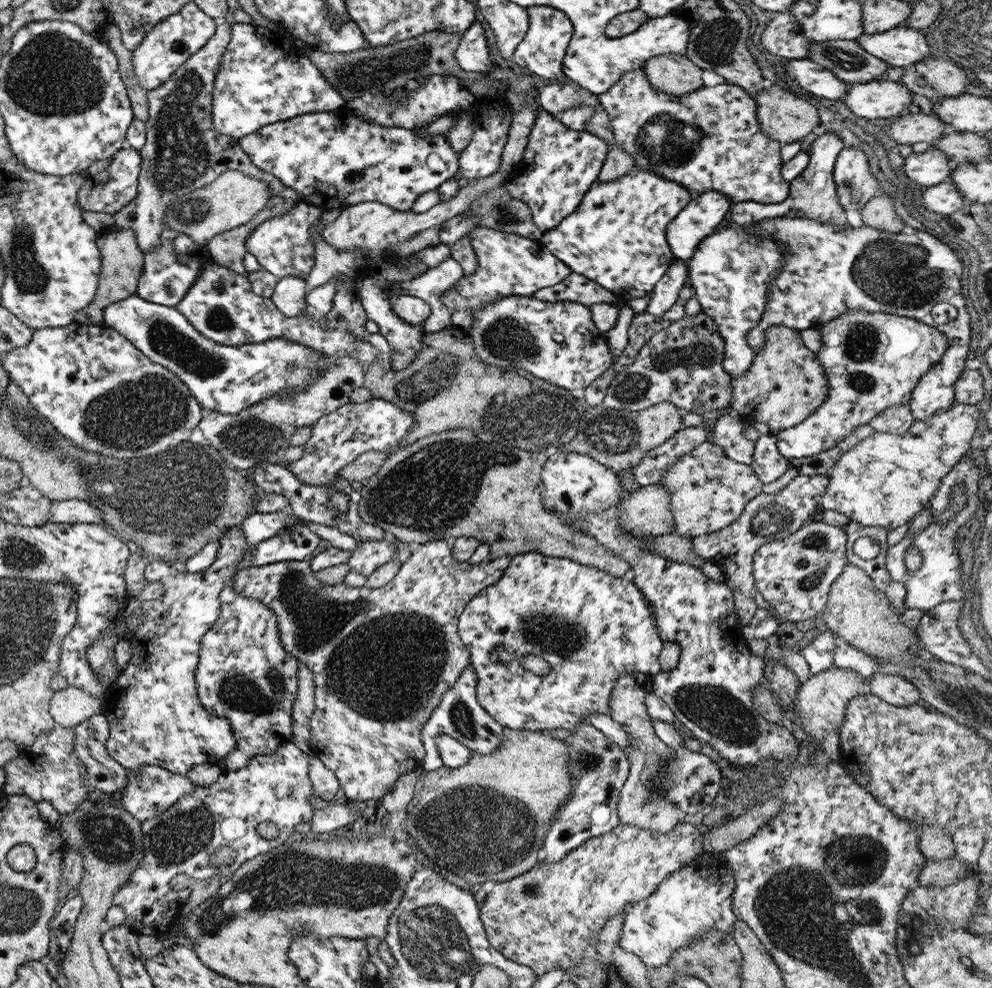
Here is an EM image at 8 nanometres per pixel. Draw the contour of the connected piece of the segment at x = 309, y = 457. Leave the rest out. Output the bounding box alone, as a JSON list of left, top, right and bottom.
[284,398,414,512]

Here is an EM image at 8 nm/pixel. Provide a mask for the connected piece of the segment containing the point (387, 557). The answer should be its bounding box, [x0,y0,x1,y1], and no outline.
[347,540,396,578]

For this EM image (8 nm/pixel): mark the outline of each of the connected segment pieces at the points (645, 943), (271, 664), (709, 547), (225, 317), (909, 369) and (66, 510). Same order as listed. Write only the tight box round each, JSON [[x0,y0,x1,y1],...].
[[618,852,737,968],[195,581,302,771],[692,474,830,599],[175,256,380,373],[776,310,948,459],[48,500,104,524]]

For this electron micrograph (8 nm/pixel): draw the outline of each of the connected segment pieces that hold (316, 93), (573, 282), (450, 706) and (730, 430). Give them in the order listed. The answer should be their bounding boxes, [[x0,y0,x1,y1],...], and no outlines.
[[212,23,347,140],[534,273,618,306],[421,664,504,771],[712,412,755,465]]

